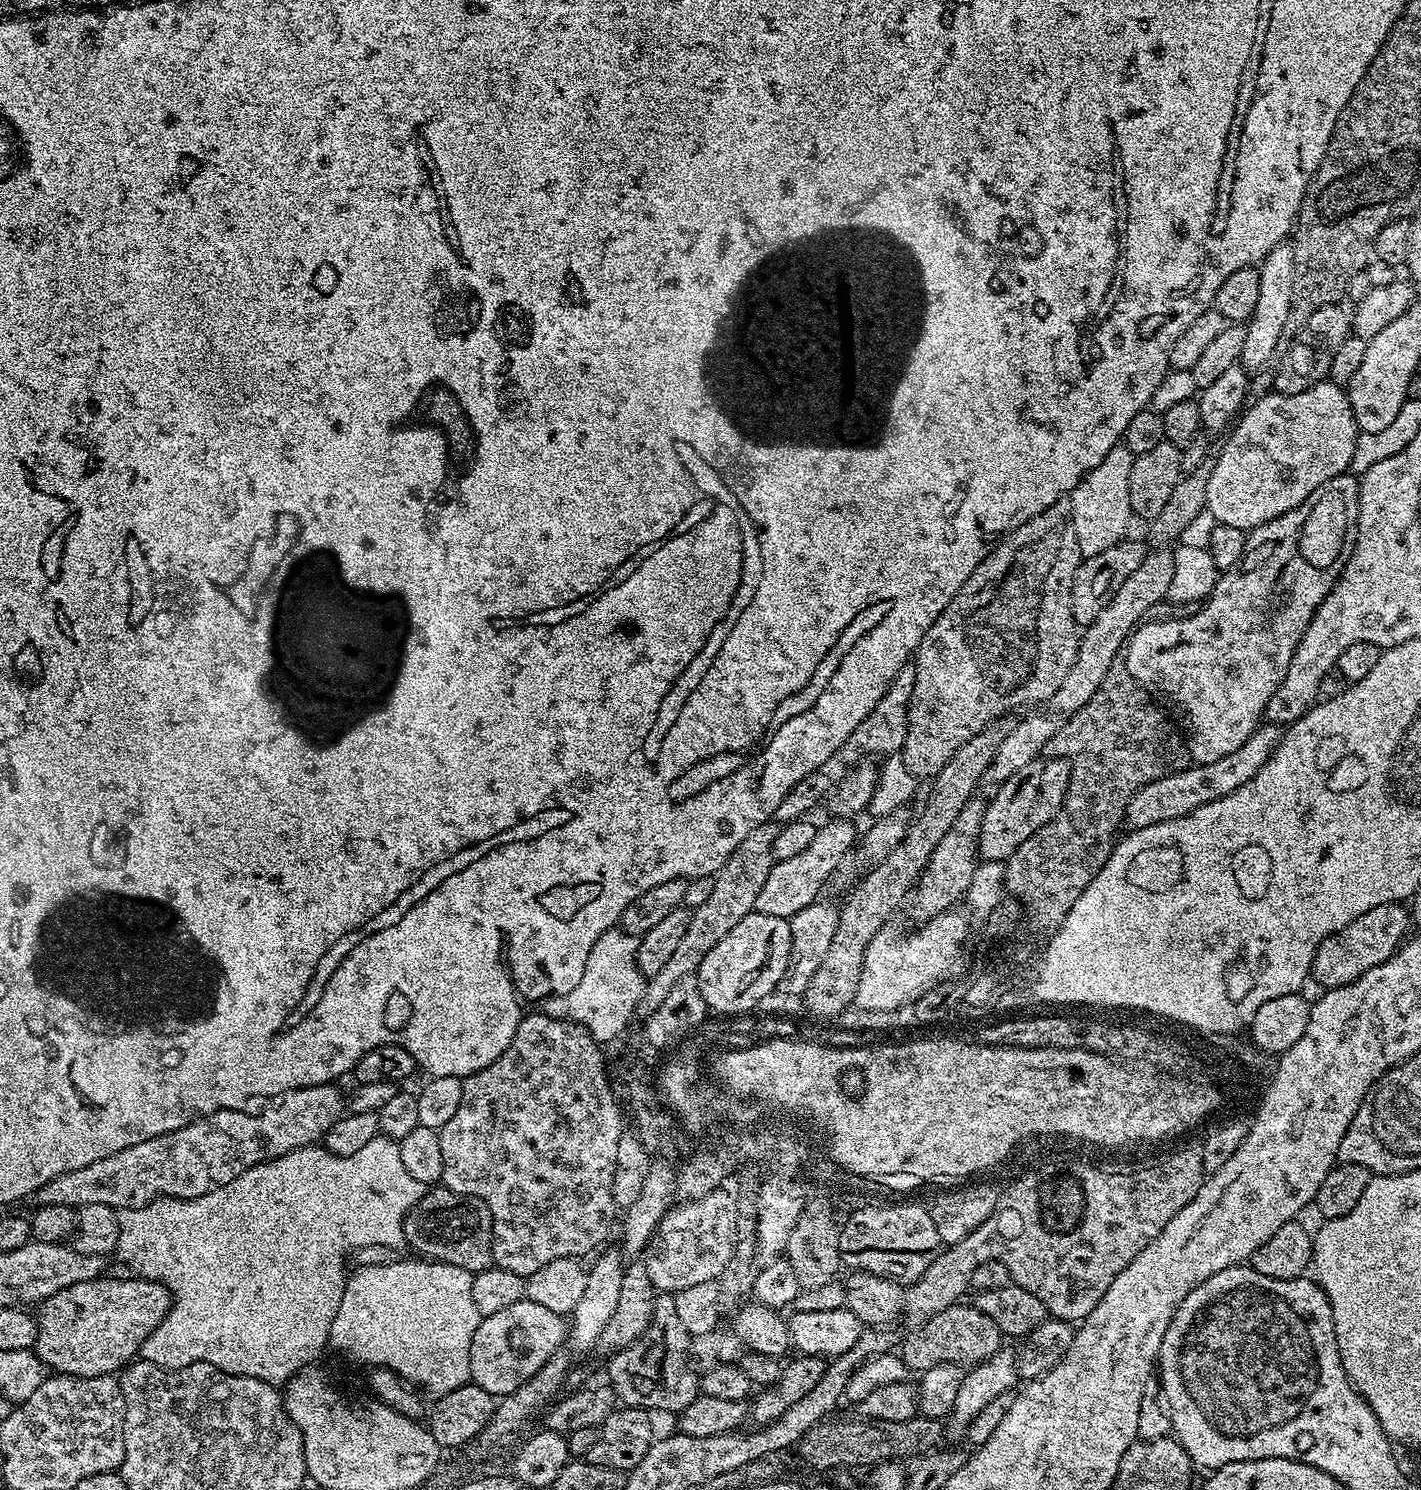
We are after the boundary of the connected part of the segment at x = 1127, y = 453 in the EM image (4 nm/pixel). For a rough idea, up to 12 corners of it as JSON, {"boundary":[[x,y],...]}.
{"boundary":[[1117,446],[1072,489],[1081,557],[1129,535],[1134,457]]}

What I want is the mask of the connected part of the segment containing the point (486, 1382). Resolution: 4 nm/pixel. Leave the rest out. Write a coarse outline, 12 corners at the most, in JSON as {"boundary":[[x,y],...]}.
{"boundary":[[526,1298],[483,1317],[471,1383],[497,1398],[561,1351],[565,1317]]}

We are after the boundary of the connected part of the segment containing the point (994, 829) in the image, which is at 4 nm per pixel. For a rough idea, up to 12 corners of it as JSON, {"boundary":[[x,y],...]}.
{"boundary":[[1048,754],[993,791],[981,861],[1008,856],[1058,814],[1072,765]]}

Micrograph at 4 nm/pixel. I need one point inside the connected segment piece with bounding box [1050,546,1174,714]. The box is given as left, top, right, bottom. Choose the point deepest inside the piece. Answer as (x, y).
(1101, 643)

